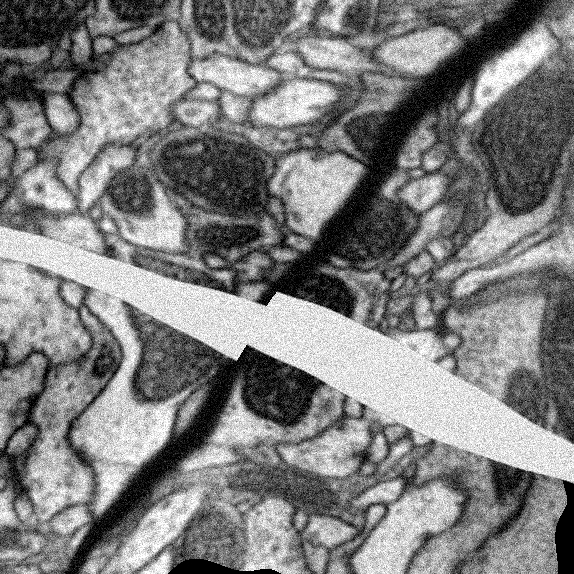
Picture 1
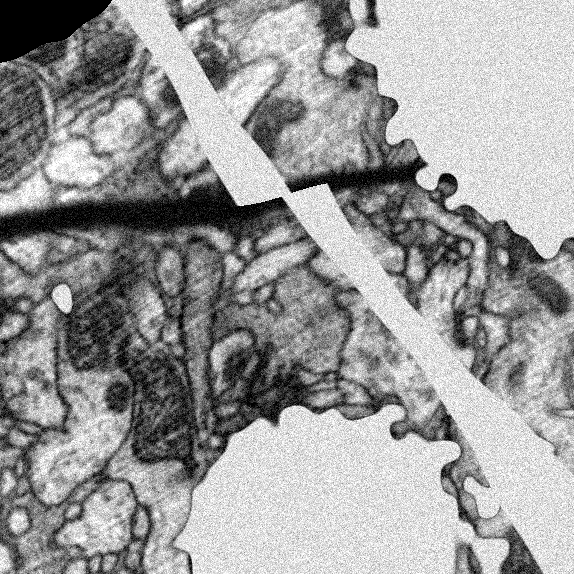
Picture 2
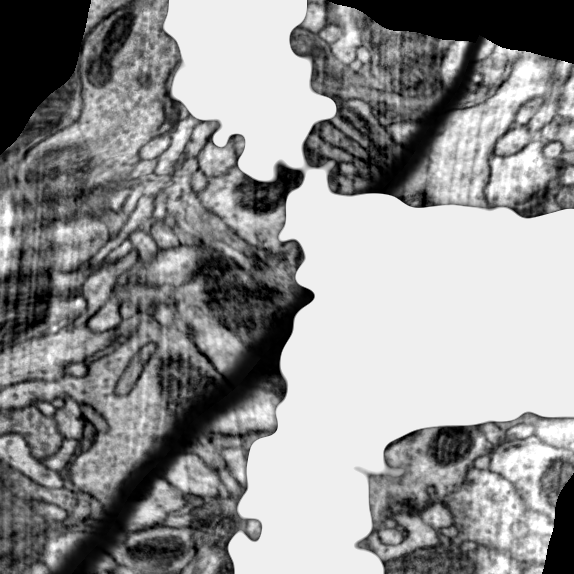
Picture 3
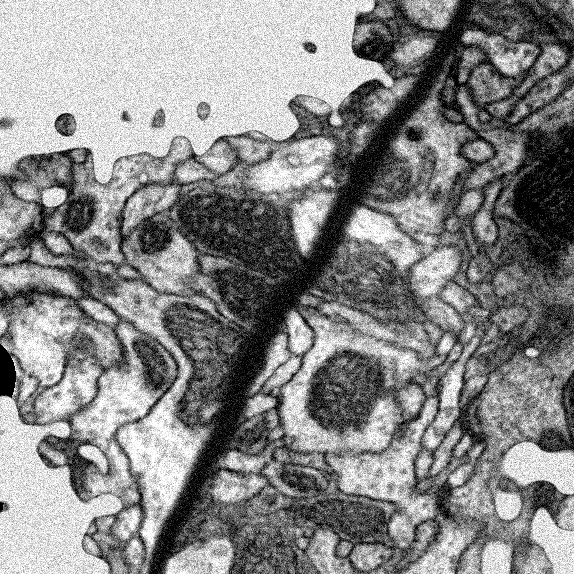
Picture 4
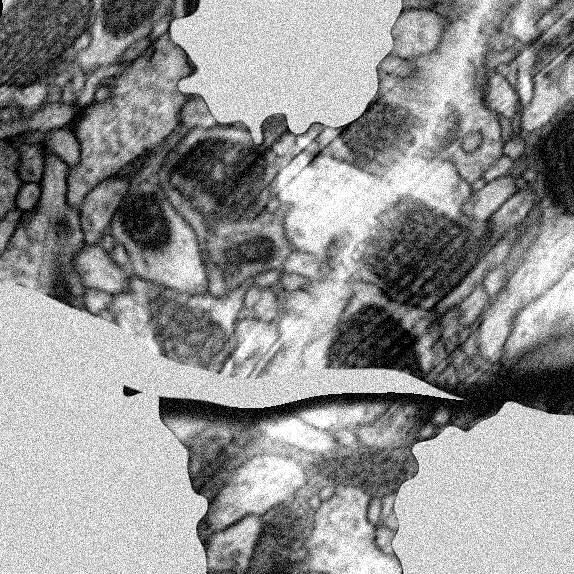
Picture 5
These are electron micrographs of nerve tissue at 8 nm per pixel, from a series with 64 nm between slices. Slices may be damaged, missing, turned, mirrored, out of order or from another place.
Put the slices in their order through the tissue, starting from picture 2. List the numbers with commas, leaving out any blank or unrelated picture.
2, 3, 4, 1, 5

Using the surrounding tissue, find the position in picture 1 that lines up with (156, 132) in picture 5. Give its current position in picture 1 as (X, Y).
(157, 123)

